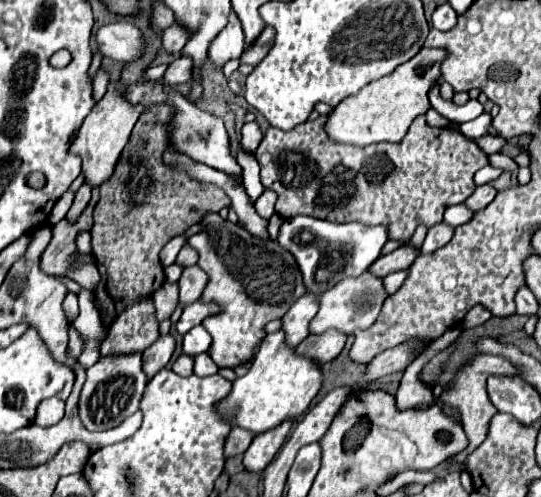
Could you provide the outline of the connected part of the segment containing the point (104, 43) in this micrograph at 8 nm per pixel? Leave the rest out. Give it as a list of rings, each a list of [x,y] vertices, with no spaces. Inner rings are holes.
[[[117,22],[101,26],[95,34],[97,46],[103,56],[115,62],[129,62],[141,56],[143,38],[141,32],[131,22]]]

